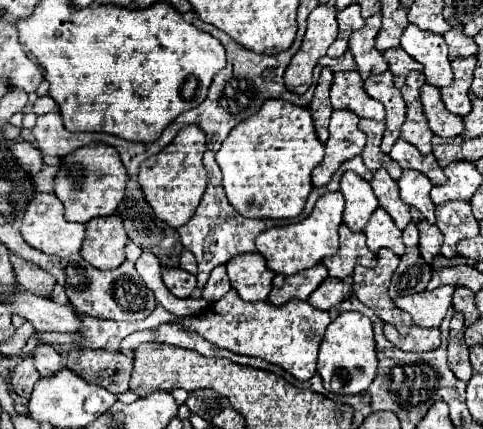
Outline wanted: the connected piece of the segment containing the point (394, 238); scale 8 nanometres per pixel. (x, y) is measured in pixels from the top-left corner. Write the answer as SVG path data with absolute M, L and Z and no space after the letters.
M384 208L374 210L364 228L364 234L368 238L366 244L372 252L378 252L380 248L390 248L398 256L404 254L402 232L394 226L394 220L384 212Z

